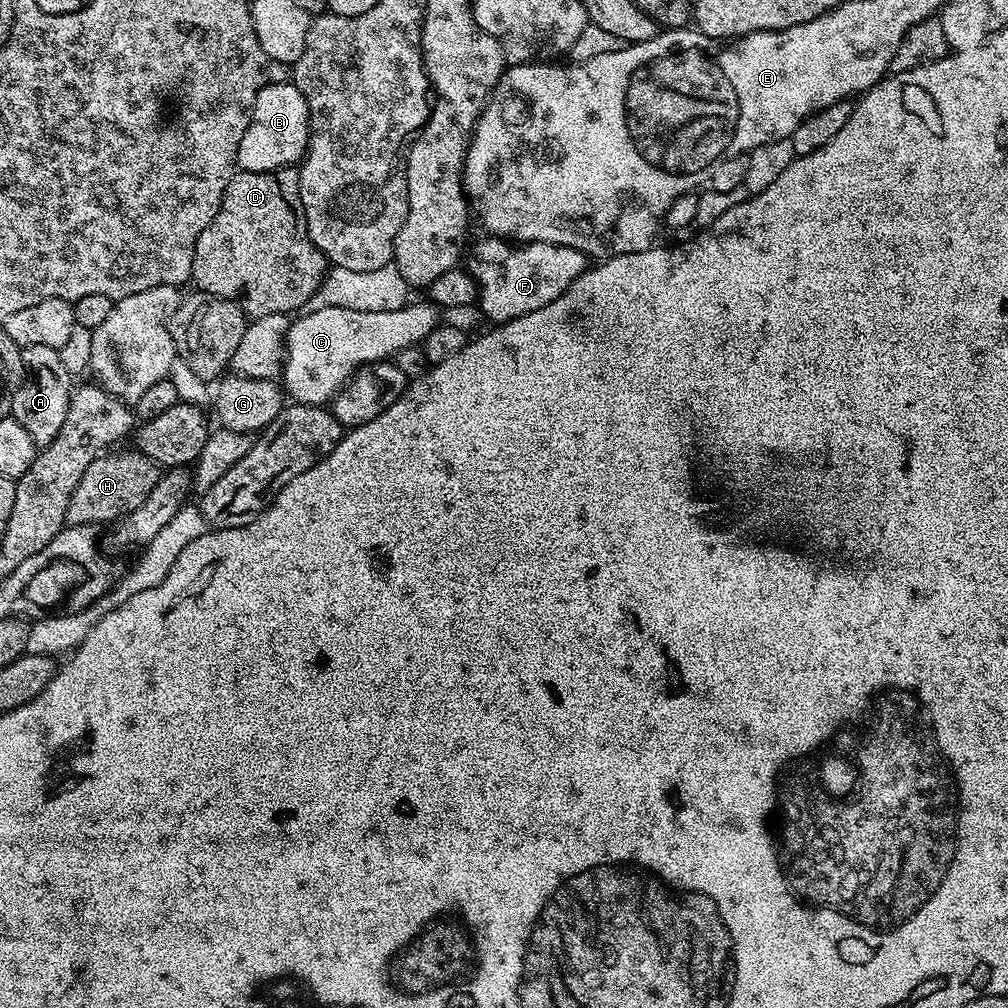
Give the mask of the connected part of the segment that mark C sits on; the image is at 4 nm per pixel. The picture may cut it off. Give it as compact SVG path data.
M421 298L417 304L408 302L396 312L388 310L354 310L342 306L326 306L325 309L305 311L297 315L288 325L288 337L284 340L284 366L282 388L297 404L324 406L331 402L353 374L366 364L377 364L379 360L395 357L404 348L423 345L424 339L442 322L441 309L431 300Z

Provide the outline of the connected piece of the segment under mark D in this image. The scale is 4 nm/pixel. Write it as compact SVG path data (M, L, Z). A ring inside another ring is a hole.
M295 171L241 172L230 178L218 214L202 230L194 250L192 280L201 292L232 300L248 318L266 314L295 313L303 309L324 280L326 261L308 237L304 207L300 201L300 178Z

